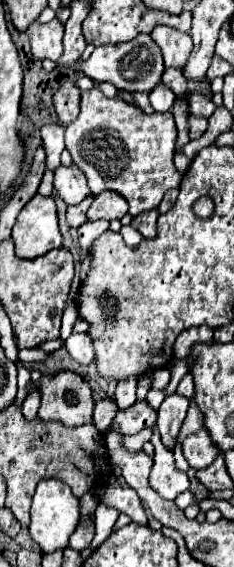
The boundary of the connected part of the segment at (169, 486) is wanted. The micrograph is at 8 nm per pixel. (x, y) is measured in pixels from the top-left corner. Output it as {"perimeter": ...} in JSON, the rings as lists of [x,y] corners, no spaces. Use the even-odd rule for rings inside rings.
{"perimeter":[[[153,426],[153,436],[151,442],[155,446],[155,464],[151,470],[151,478],[149,484],[151,488],[165,500],[175,500],[181,492],[189,490],[189,478],[185,472],[179,472],[175,468],[175,460],[173,460],[173,452],[167,450],[161,444],[159,438],[159,430],[155,430]]]}

